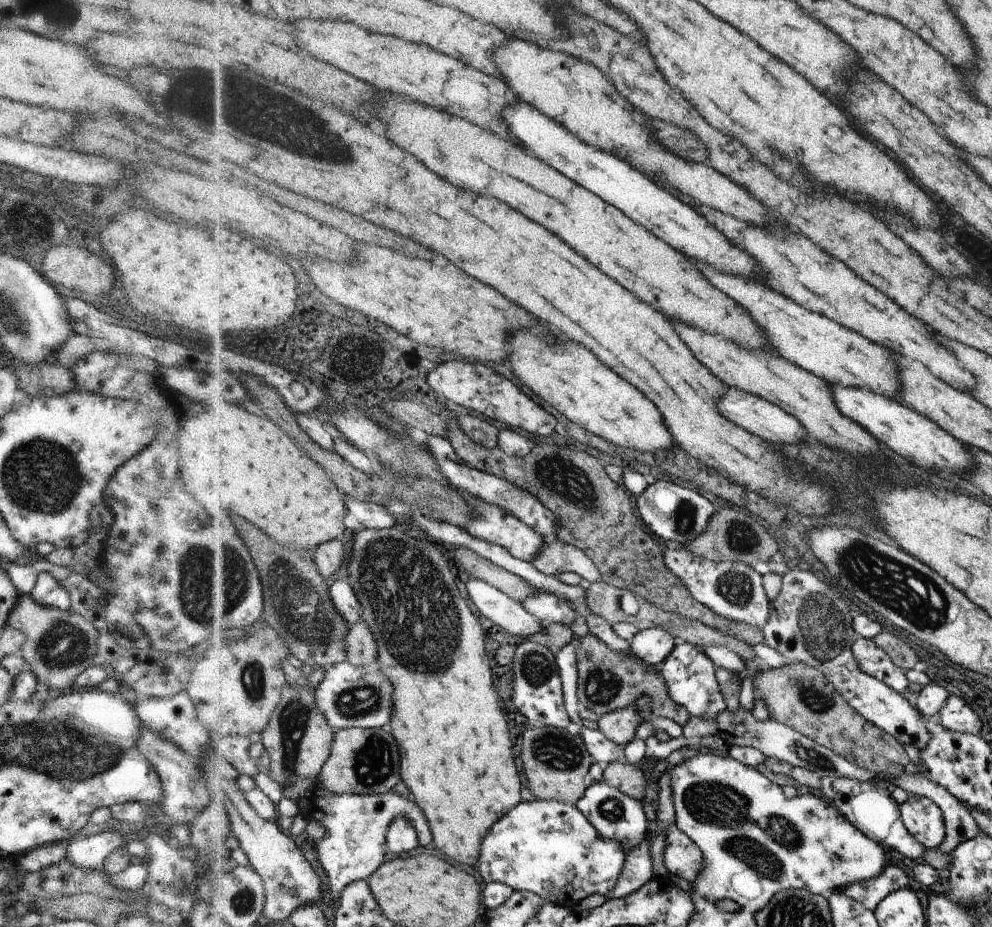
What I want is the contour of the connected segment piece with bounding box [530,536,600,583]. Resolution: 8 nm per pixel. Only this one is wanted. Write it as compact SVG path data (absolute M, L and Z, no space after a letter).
M556 536L546 542L546 547L530 564L542 574L558 576L563 572L575 572L591 583L600 581L600 573L588 554Z

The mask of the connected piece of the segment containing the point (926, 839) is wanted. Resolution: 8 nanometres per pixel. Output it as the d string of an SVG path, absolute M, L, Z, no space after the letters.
M910 796L901 806L901 819L924 848L934 849L944 842L944 813L929 797Z

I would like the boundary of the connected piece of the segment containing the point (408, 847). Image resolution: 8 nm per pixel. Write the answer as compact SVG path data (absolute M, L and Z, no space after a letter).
M410 813L396 816L389 830L389 850L397 856L402 856L402 854L416 852L420 846L423 846L422 840L420 840L418 829L414 826L412 818L410 818Z

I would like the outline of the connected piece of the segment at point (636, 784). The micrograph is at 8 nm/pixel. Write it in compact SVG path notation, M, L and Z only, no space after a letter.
M610 762L608 765L603 765L603 775L600 782L611 785L628 796L642 801L646 796L646 788L648 788L648 780L646 780L642 769L639 765L630 763Z

